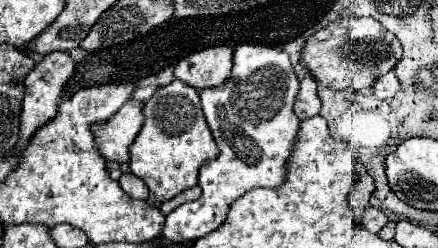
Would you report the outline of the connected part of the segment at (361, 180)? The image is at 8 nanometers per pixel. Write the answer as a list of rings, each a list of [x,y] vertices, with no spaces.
[[[366,173],[362,177],[358,177],[358,181],[354,183],[354,189],[348,195],[350,207],[352,207],[352,217],[354,217],[354,225],[362,225],[362,211],[368,207],[370,195],[374,191],[374,179]]]

